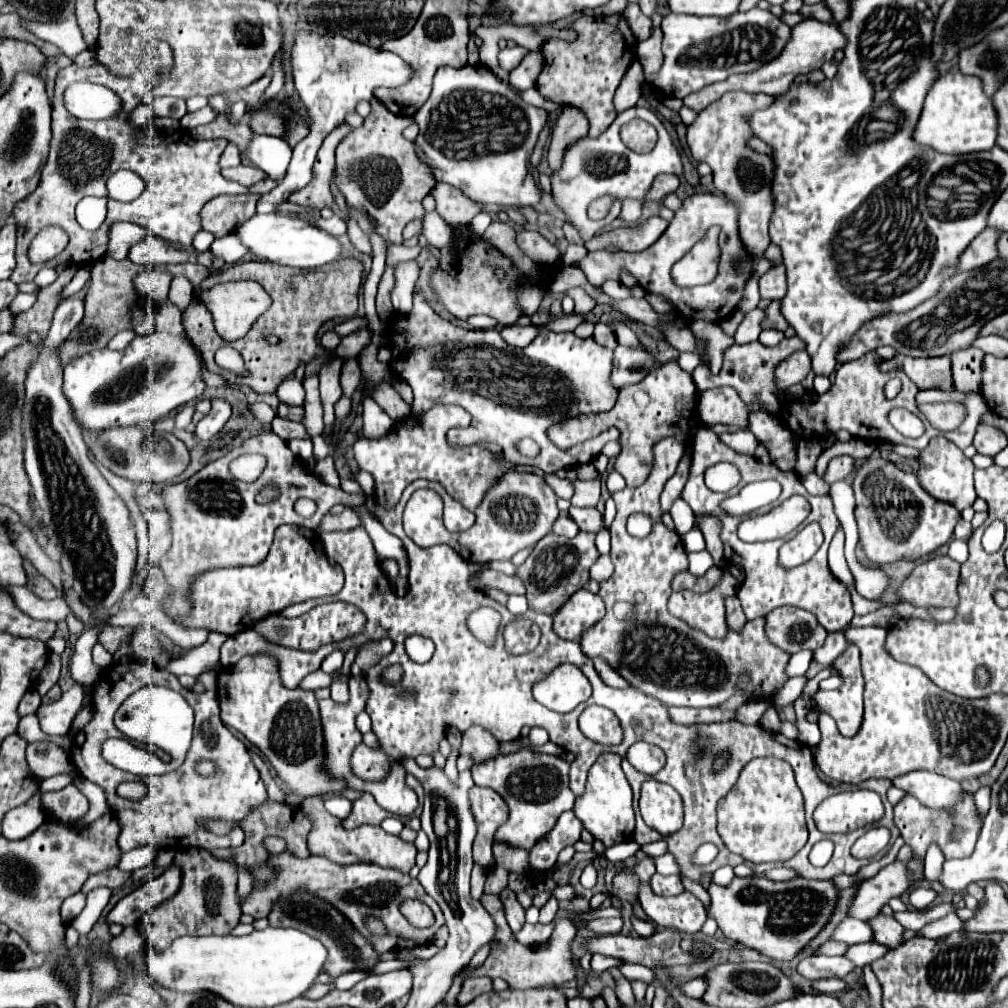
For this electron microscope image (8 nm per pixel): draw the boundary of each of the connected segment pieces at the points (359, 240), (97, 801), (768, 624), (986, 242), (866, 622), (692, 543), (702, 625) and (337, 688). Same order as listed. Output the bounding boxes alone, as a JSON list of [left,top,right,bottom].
[[347,218,371,256],[75,778,111,826],[765,606,828,654],[957,228,999,272],[851,607,899,627],[683,530,705,552],[669,572,739,638],[331,674,349,704]]

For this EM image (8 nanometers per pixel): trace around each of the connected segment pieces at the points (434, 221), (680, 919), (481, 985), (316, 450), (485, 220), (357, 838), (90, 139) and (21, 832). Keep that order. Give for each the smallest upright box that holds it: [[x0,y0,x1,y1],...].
[[421,212,451,248],[635,858,705,934],[459,976,493,1006],[312,436,329,459],[470,212,493,237],[301,796,417,872],[11,64,249,284],[3,794,45,840]]

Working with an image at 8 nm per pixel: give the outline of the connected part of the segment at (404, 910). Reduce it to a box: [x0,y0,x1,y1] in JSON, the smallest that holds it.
[401,899,435,926]

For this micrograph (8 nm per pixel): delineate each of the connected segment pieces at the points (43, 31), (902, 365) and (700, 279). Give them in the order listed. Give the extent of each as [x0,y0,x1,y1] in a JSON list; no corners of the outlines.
[[21,16,87,58],[889,354,953,392],[671,228,720,288]]

